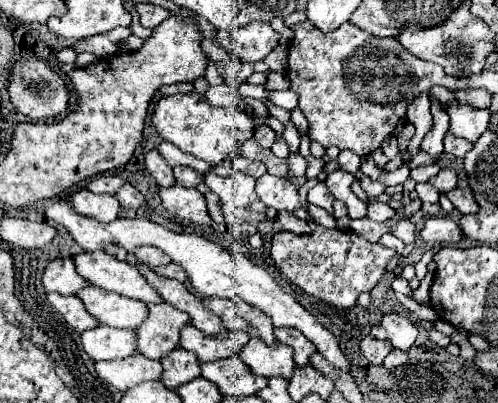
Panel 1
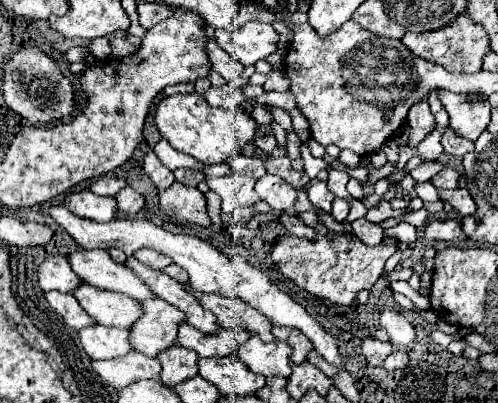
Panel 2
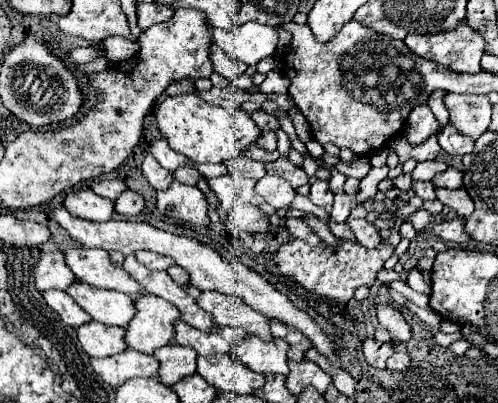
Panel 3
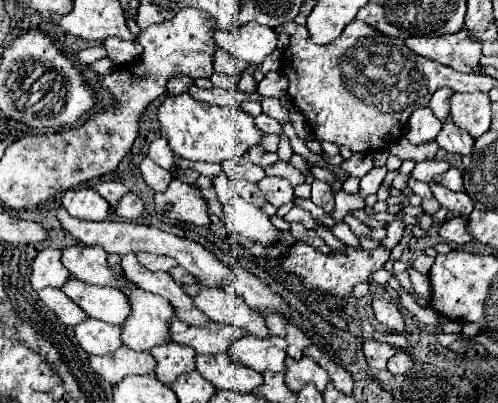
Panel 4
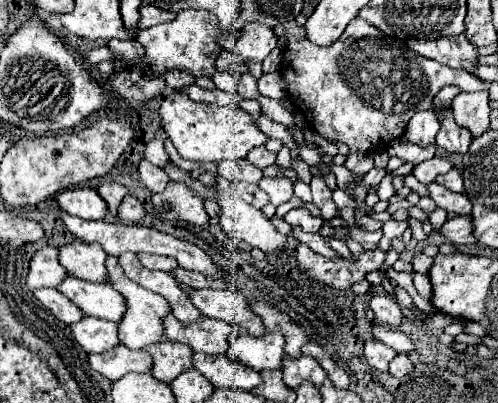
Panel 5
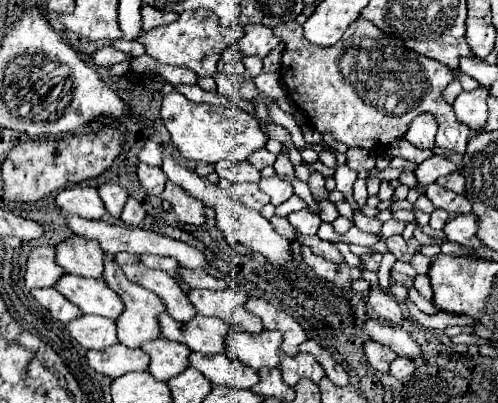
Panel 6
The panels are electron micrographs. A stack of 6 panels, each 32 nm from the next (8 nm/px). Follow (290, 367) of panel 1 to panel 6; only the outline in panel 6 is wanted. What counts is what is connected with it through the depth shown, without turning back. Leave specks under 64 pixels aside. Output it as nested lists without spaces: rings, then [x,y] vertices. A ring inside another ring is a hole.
[[[234,330],[226,338],[226,352],[230,358],[260,370],[260,368],[278,368],[280,366],[280,332],[264,330],[262,334],[248,334]]]

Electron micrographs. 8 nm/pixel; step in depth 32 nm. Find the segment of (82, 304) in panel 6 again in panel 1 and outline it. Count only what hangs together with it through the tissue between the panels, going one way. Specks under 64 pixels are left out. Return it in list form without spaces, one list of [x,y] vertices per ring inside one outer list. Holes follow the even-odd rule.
[[[88,286],[78,292],[78,298],[84,302],[86,310],[100,320],[100,324],[112,328],[138,328],[148,316],[148,306],[140,300],[126,298],[104,288]]]

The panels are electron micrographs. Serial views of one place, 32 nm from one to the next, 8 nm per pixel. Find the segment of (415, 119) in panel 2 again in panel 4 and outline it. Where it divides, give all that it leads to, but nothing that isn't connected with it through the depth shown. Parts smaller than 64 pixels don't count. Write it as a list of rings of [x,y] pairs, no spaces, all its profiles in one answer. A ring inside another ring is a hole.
[[[420,108],[420,110],[412,112],[404,136],[410,140],[410,144],[424,144],[424,142],[436,138],[440,128],[442,128],[442,122],[432,114],[432,110]]]

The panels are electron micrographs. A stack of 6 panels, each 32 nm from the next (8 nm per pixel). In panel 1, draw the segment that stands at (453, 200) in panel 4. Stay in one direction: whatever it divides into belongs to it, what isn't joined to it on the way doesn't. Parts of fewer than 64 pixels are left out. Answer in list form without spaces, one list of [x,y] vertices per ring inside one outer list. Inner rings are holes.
[[[464,186],[464,188],[454,188],[454,190],[446,192],[446,196],[448,196],[450,202],[456,206],[456,210],[460,210],[462,214],[476,214],[476,212],[478,212],[476,198],[472,196],[472,190],[470,190],[468,186]]]

